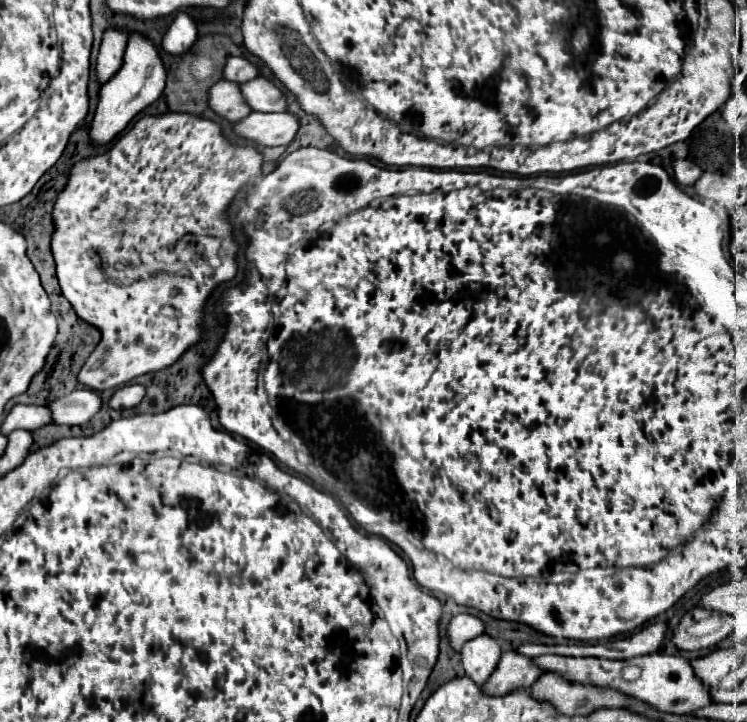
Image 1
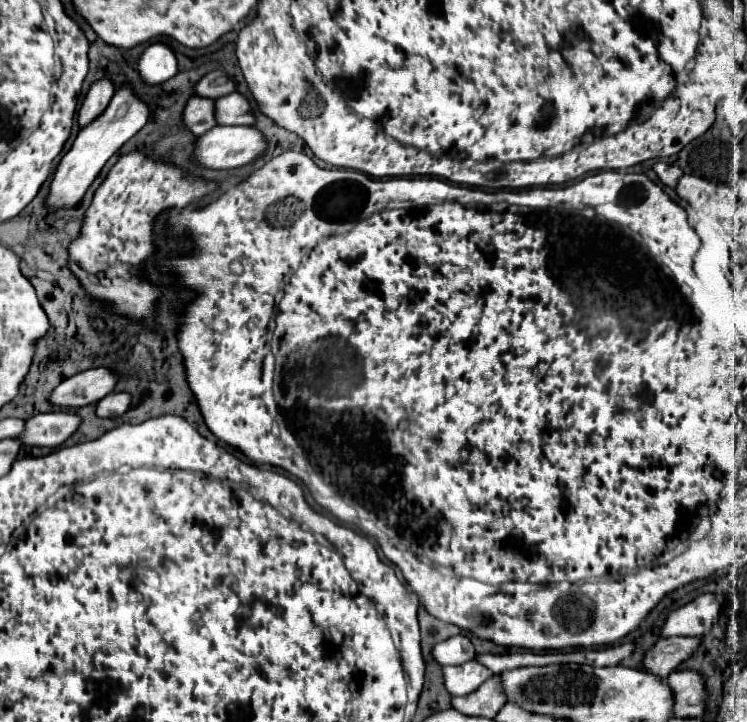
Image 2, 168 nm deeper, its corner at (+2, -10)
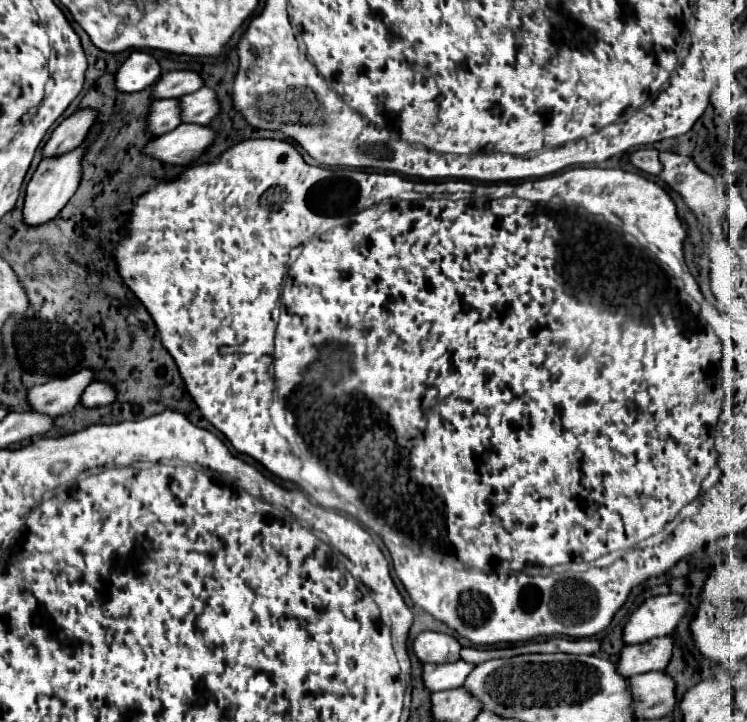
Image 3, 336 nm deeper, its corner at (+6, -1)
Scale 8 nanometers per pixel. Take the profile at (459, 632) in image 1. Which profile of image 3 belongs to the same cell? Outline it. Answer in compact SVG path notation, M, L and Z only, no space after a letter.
M420 633L414 639L412 649L422 663L454 663L460 659L460 643L446 633Z

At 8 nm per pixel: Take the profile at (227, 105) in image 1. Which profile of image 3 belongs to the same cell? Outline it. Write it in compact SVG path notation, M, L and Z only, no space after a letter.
M160 99L160 101L154 101L152 103L152 113L148 113L148 133L152 135L162 135L174 127L180 125L178 117L180 117L180 111L178 111L178 101L176 99Z

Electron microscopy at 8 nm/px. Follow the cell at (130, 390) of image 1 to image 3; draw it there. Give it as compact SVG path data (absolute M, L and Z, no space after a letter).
M92 381L92 383L84 389L84 393L82 393L82 397L80 397L80 403L82 403L84 407L100 407L100 405L110 405L110 403L114 403L114 399L116 399L114 387L110 387L108 383Z

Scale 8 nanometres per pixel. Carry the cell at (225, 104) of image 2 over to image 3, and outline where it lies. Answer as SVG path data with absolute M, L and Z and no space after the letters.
M202 87L196 93L184 95L178 99L180 103L180 121L194 125L208 125L220 111L220 103L216 93L210 87Z

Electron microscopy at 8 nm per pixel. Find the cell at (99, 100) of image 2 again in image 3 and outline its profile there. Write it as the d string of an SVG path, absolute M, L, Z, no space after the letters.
M84 109L84 111L76 111L72 117L64 119L50 135L50 139L46 141L44 149L42 149L42 157L60 157L62 153L70 153L70 149L76 149L88 135L92 121L94 121L96 113Z

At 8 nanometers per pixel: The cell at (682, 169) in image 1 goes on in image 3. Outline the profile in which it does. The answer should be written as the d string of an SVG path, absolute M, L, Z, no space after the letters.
M638 149L638 151L630 153L630 163L634 167L638 167L640 171L650 173L650 175L658 175L662 169L656 149Z

